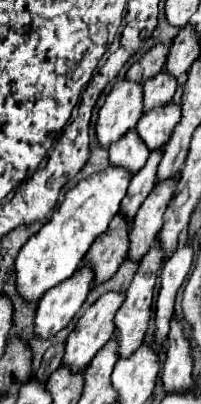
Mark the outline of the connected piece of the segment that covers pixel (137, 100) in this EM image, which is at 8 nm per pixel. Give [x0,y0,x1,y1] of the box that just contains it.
[96,79,142,147]

